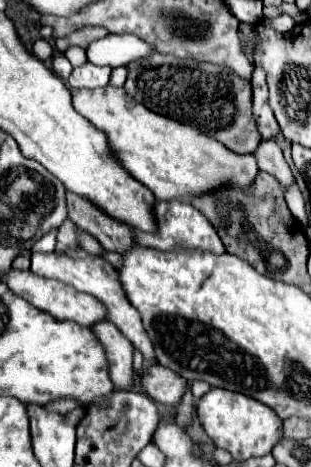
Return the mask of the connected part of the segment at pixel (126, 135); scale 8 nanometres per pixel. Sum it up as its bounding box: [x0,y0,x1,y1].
[71,84,257,198]

